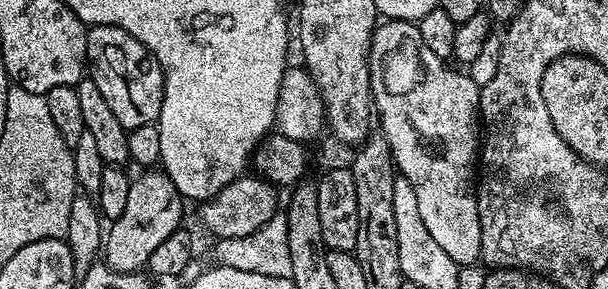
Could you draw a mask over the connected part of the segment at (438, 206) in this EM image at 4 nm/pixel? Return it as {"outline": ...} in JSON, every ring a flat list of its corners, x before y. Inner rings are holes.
{"outline":[[387,19,380,22,371,35,371,48,367,54,369,61,369,77,371,78,371,97,374,110,377,112,377,123,383,132,383,136,389,141,391,156,395,158,398,174,413,185,417,193,417,213,421,213,421,221,425,221,425,229,429,229,431,236,453,257,453,261,460,265,471,265,480,258,481,249,481,221,479,220,479,201,477,198,477,152,481,147,481,116,479,114,479,93,481,88,471,80,470,74,454,71,444,60,425,45,418,26,414,22,405,20]]}

